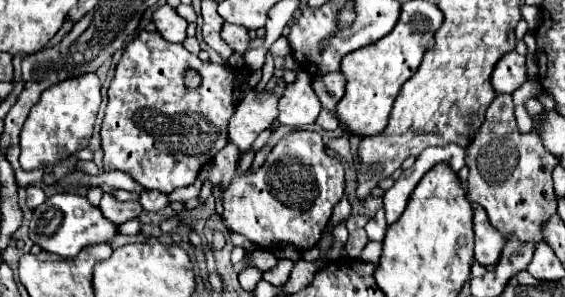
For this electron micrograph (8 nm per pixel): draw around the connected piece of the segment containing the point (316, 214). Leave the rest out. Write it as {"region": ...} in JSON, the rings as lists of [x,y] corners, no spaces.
{"region":[[[292,131],[290,135],[286,135],[284,139],[280,139],[274,145],[274,149],[268,153],[264,165],[256,171],[238,173],[238,163],[240,163],[240,149],[234,147],[232,143],[228,143],[218,152],[218,155],[215,155],[210,171],[199,174],[200,181],[210,181],[214,187],[220,187],[220,191],[222,191],[224,227],[230,233],[240,233],[240,235],[248,237],[258,247],[268,247],[274,241],[290,241],[296,245],[296,249],[300,253],[312,249],[320,241],[320,237],[328,225],[328,219],[332,215],[334,205],[344,195],[344,167],[340,165],[340,161],[336,157],[330,157],[326,153],[326,145],[324,145],[320,133]]]}

